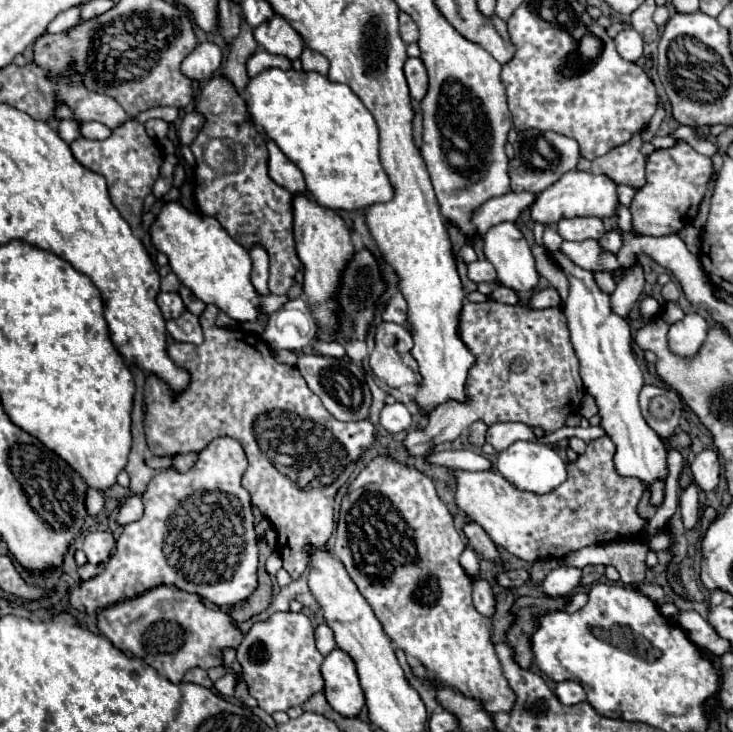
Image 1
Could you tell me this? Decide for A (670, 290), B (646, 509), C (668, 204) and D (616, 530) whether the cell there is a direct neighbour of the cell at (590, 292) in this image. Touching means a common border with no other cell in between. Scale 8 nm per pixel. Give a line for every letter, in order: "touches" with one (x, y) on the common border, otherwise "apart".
A: apart
B: touches (649, 498)
C: apart
D: touches (615, 467)

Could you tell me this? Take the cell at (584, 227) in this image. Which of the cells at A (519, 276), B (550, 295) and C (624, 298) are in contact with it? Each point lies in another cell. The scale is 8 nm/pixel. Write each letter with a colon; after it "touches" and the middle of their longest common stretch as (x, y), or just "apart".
A: apart
B: apart
C: apart

